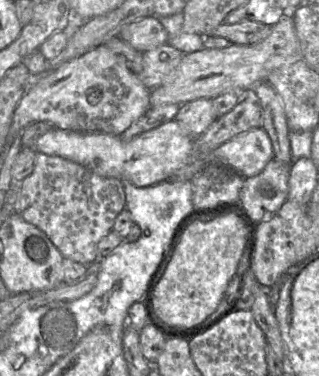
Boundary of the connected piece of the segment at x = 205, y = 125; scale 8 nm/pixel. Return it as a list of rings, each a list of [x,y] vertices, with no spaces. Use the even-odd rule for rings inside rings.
[[[202,98],[186,102],[180,106],[175,116],[183,130],[192,138],[196,138],[206,131],[218,116],[212,99]]]

